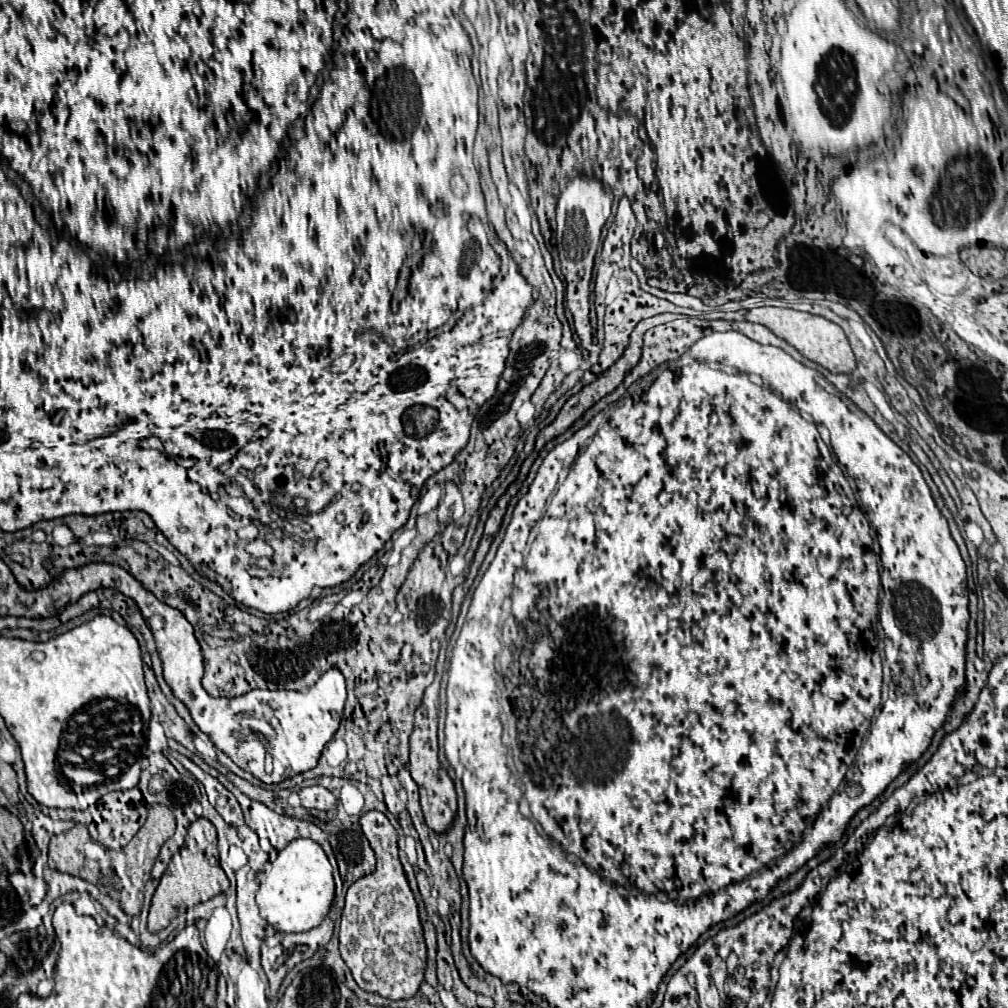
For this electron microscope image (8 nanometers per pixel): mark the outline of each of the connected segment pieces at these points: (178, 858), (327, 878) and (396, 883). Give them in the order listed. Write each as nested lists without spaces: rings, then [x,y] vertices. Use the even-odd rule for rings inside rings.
[[[200,817],[196,821],[190,824],[185,838],[184,847],[170,859],[168,863],[168,869],[164,871],[162,875],[162,881],[152,897],[152,905],[150,905],[150,915],[148,915],[148,931],[150,933],[158,933],[162,929],[166,929],[170,925],[170,921],[180,913],[180,909],[186,909],[190,903],[196,905],[196,903],[202,903],[202,901],[208,901],[212,899],[214,895],[218,893],[224,893],[230,889],[230,882],[218,863],[218,841],[217,832],[214,825],[206,818]]]
[[[298,839],[298,841],[292,841],[290,845],[286,845],[286,849],[278,851],[278,857],[266,865],[266,871],[259,875],[259,880],[260,887],[256,893],[256,903],[258,903],[262,919],[266,919],[276,931],[300,933],[300,931],[314,929],[328,915],[330,905],[334,901],[335,882],[332,865],[330,865],[324,849],[314,841]]]
[[[380,811],[364,813],[360,825],[376,853],[376,871],[354,881],[346,893],[340,923],[340,953],[360,989],[378,993],[390,1001],[410,999],[424,981],[426,943],[416,901],[398,859],[398,833]]]

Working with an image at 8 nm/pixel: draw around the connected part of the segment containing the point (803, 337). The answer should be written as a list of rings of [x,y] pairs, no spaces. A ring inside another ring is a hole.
[[[760,307],[760,309],[750,309],[750,311],[720,313],[720,319],[726,319],[726,321],[752,321],[752,323],[766,325],[774,335],[778,335],[780,339],[794,345],[804,357],[808,357],[810,361],[826,367],[832,373],[852,373],[854,367],[856,367],[856,359],[854,359],[854,353],[850,349],[850,343],[848,343],[844,331],[836,323],[832,323],[832,321],[820,317],[820,315],[794,311],[794,309],[784,309],[784,307]]]

